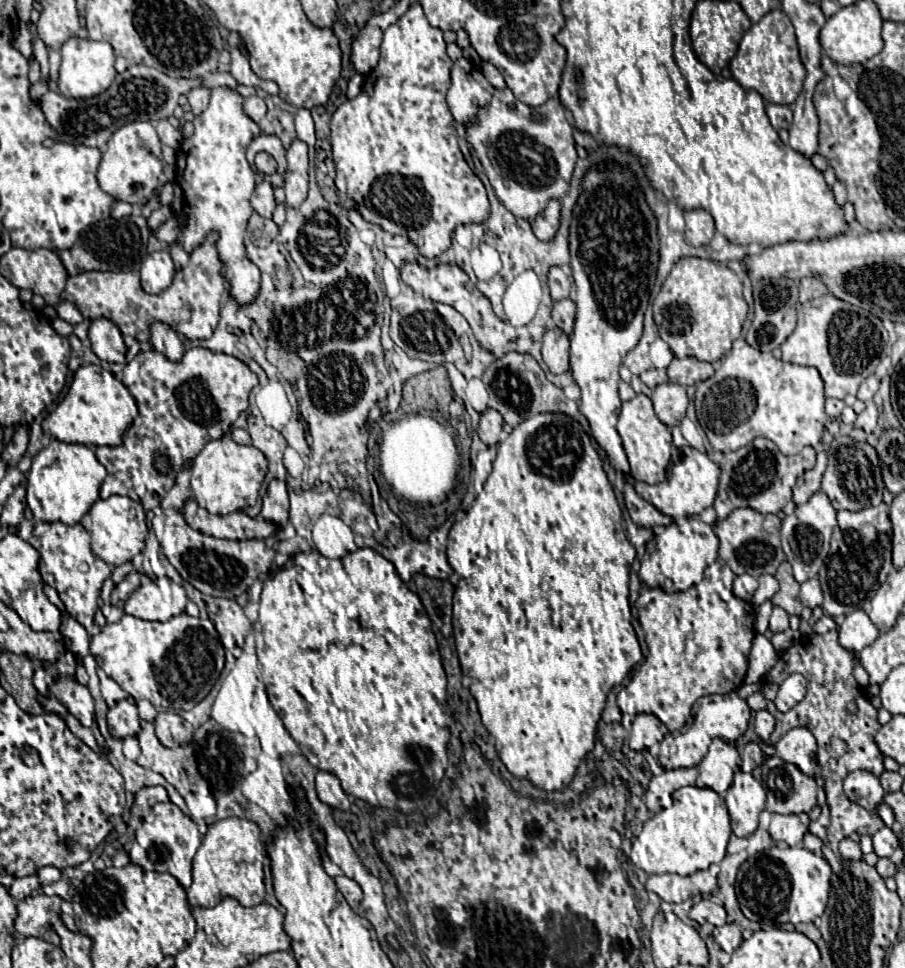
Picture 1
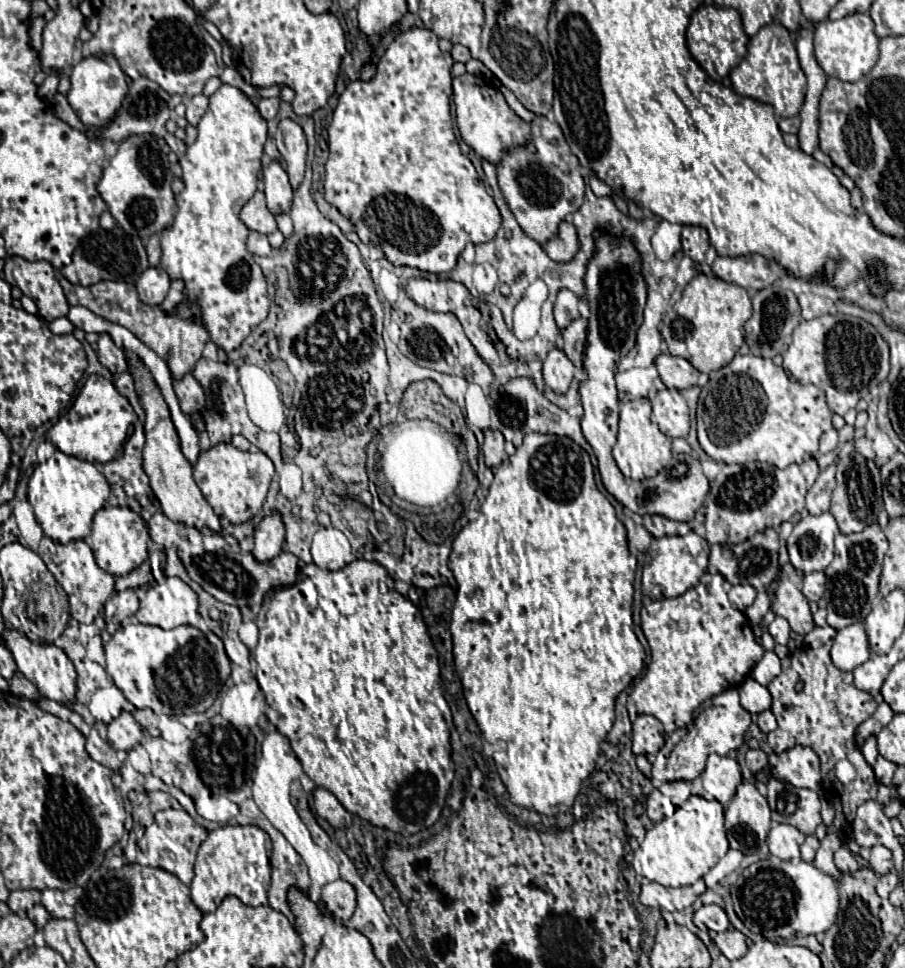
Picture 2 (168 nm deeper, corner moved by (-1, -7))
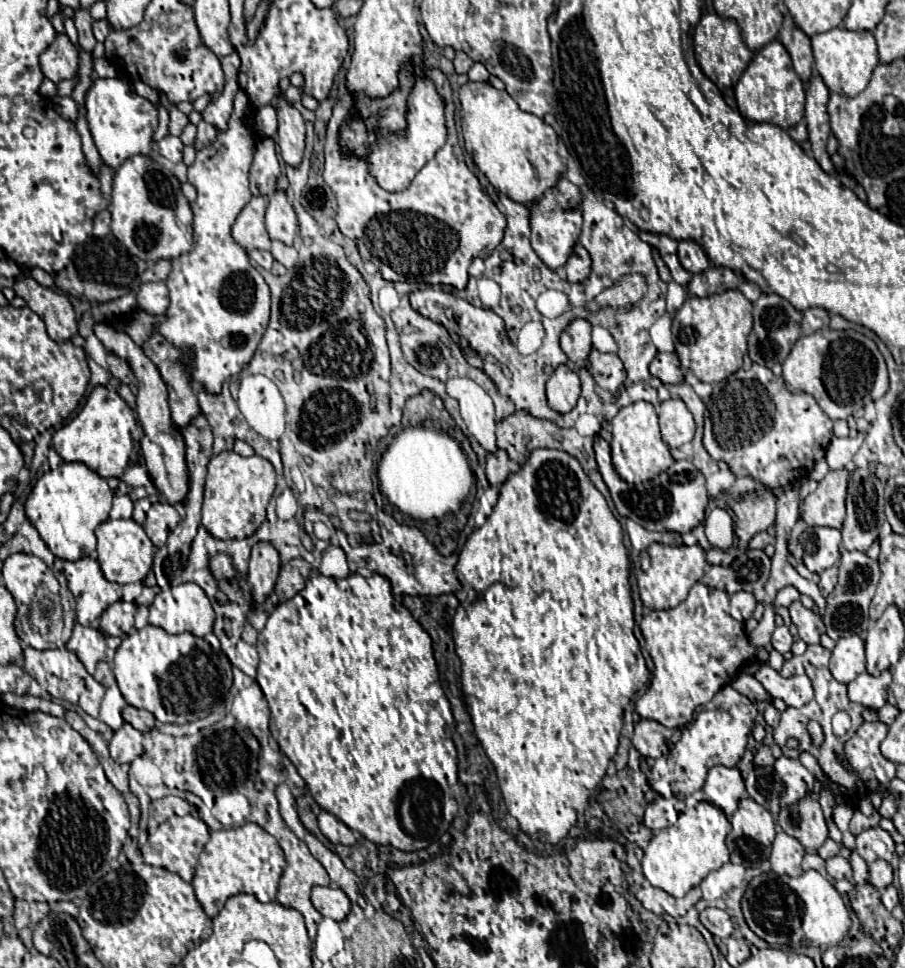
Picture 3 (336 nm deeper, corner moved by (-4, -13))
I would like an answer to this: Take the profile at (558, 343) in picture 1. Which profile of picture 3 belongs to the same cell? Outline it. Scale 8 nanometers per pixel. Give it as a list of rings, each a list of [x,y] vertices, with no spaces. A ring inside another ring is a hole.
[[[561,365],[553,371],[546,383],[546,397],[549,407],[557,413],[569,413],[581,393],[581,381],[575,371]]]

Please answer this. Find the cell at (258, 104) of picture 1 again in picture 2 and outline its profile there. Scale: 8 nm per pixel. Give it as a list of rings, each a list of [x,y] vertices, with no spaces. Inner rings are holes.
[[[272,97],[272,99],[260,99],[260,101],[258,101],[258,111],[260,111],[260,115],[262,115],[266,121],[270,121],[270,119],[276,117],[278,105],[280,105],[280,99],[278,99],[278,97]]]

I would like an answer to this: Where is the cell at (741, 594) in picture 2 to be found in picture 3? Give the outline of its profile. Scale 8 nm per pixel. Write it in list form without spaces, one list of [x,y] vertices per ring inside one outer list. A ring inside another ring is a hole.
[[[739,591],[739,593],[731,595],[731,605],[739,609],[736,609],[736,611],[741,611],[739,615],[732,615],[733,618],[739,622],[745,622],[753,615],[753,609],[757,607],[757,599],[747,591]]]

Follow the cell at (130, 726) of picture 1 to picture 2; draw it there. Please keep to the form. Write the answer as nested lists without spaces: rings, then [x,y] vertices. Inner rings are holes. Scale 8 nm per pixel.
[[[122,711],[120,717],[116,717],[112,723],[108,723],[108,743],[114,749],[130,751],[134,745],[140,743],[140,737],[142,737],[142,727],[132,717],[132,713]]]

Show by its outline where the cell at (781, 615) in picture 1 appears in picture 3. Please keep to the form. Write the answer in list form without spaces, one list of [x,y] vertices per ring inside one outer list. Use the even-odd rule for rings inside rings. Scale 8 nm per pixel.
[[[781,625],[781,627],[775,629],[775,633],[773,633],[773,637],[771,637],[771,645],[773,645],[775,651],[779,651],[779,653],[791,651],[793,637],[791,637],[791,633],[789,633],[789,629],[787,629],[785,625]]]

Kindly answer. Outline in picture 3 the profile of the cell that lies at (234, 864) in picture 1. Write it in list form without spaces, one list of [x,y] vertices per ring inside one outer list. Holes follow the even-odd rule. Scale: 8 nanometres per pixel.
[[[245,823],[235,829],[211,831],[199,865],[193,877],[193,889],[209,917],[215,917],[225,901],[237,893],[255,895],[261,903],[273,901],[277,895],[281,873],[285,869],[285,855],[275,837],[255,823]]]

